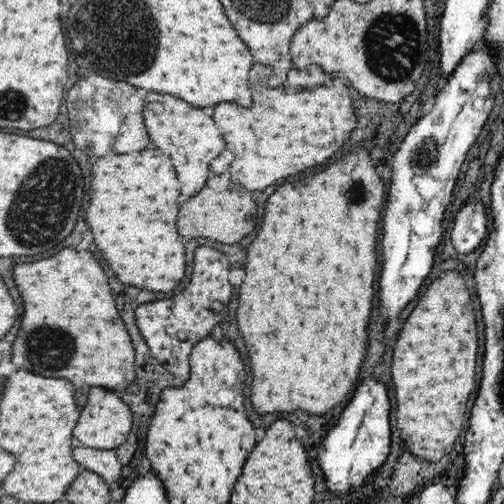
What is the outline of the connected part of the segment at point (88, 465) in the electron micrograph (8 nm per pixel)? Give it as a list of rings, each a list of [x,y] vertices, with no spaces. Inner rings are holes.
[[[74,448],[74,460],[78,460],[77,463],[82,468],[95,472],[108,484],[121,475],[122,463],[118,460],[115,449]]]

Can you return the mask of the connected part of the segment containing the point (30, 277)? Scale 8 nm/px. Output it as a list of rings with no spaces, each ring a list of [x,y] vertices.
[[[64,248],[52,258],[16,264],[14,266],[14,282],[22,294],[22,318],[20,330],[14,340],[12,362],[28,372],[46,376],[46,378],[68,378],[78,396],[78,404],[84,406],[88,398],[88,390],[92,386],[112,390],[128,388],[134,382],[134,348],[130,344],[128,332],[124,328],[122,318],[118,316],[106,274],[90,252],[78,252],[74,248]]]

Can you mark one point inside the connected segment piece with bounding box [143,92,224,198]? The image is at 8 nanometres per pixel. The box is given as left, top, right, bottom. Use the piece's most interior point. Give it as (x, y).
(191, 139)

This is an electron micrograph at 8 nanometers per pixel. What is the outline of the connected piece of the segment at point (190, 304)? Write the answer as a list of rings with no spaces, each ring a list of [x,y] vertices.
[[[200,246],[194,250],[190,282],[180,294],[136,308],[136,324],[140,328],[140,334],[146,338],[152,357],[161,362],[173,376],[184,380],[188,378],[190,352],[194,345],[210,335],[212,328],[228,312],[228,302],[232,296],[228,272],[230,264],[222,252],[210,246]]]

